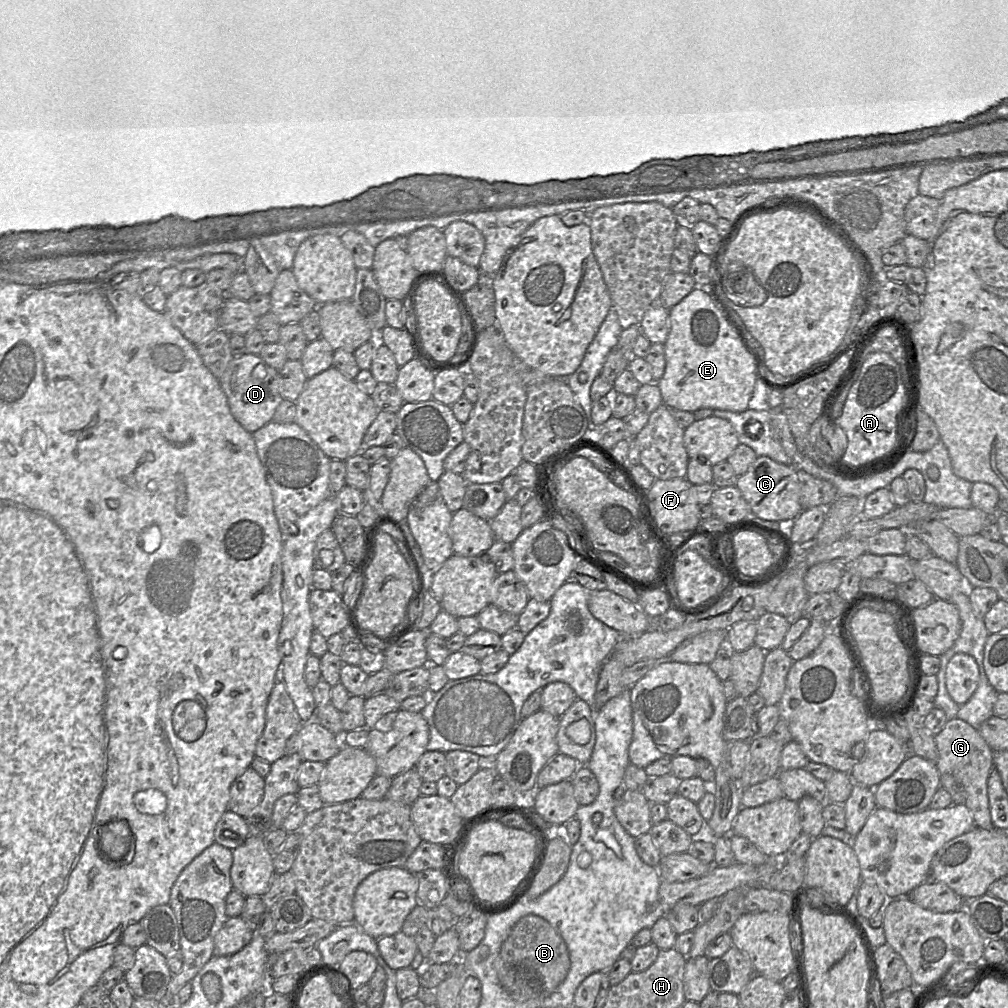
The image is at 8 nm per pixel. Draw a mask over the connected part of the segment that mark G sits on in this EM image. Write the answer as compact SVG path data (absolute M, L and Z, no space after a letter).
M958 718L948 720L942 731L934 738L938 750L936 767L940 775L952 775L963 788L966 793L964 805L971 811L976 827L994 829L987 791L988 777L993 769L994 751L975 728Z

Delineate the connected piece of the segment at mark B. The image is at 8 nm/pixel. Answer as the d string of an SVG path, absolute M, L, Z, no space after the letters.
M527 915L511 929L495 959L495 969L506 993L517 1002L525 1002L550 996L566 978L570 958L566 943L549 922Z

